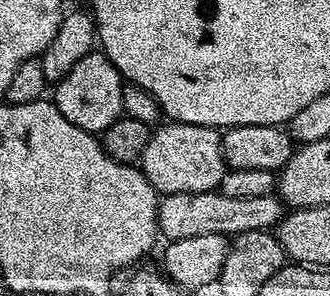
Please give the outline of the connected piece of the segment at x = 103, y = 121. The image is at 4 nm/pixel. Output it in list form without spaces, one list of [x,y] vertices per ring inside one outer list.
[[[94,50],[86,54],[86,58],[81,58],[74,70],[70,70],[70,74],[55,81],[54,103],[62,118],[74,122],[74,126],[93,134],[102,134],[111,124],[121,119],[125,87],[126,81],[114,66],[114,62],[110,62],[110,58],[103,51]]]

